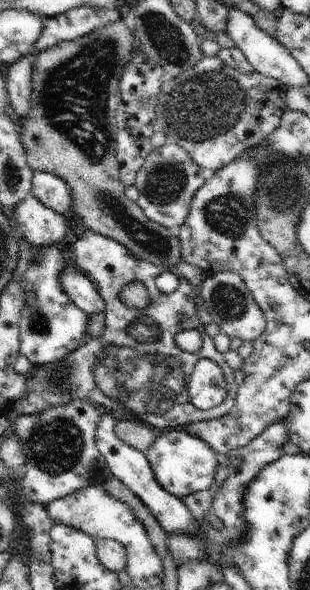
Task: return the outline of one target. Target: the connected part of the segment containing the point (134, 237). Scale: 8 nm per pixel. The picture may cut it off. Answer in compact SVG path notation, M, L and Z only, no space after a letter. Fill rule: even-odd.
M121 18L81 39L59 42L37 54L30 110L22 119L23 129L17 130L30 168L55 174L70 187L71 206L84 228L116 240L142 260L170 268L182 260L180 239L150 220L137 201L126 197L115 153L119 80L136 48L135 34Z

